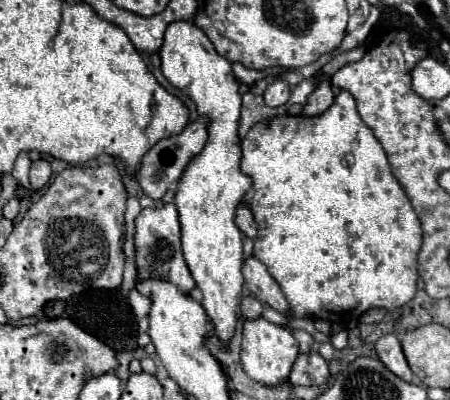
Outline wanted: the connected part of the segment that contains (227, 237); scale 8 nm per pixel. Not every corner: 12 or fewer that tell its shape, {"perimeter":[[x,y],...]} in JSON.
{"perimeter":[[191,20],[167,26],[165,78],[211,120],[179,180],[183,256],[229,348],[243,288],[233,218],[239,82]]}

